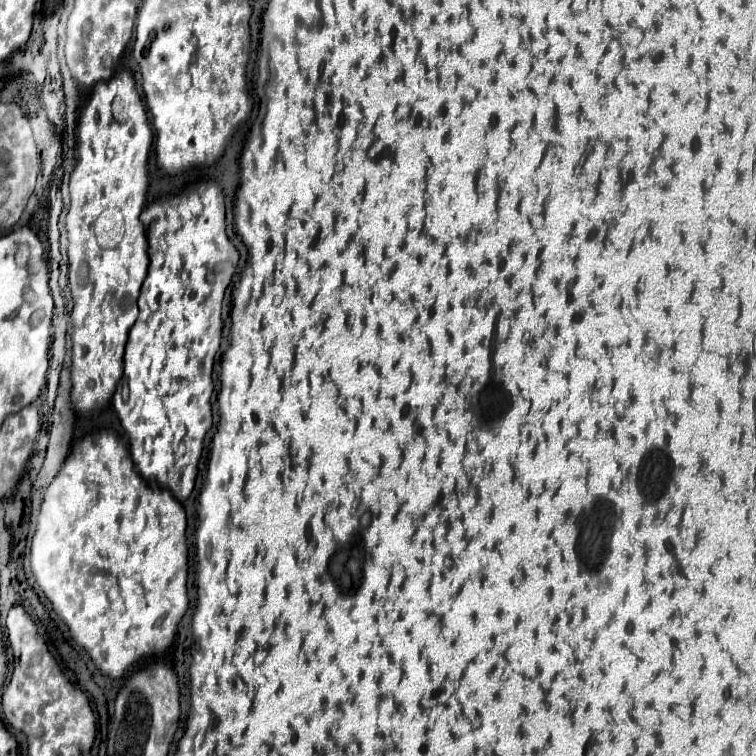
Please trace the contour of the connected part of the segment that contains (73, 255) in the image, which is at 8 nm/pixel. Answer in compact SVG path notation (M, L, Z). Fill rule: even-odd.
M117 70L111 80L97 84L89 92L87 104L79 112L77 124L77 166L69 180L71 206L67 212L67 236L69 236L69 288L73 296L73 364L71 364L71 398L79 412L91 412L109 402L115 392L115 384L123 374L123 350L127 334L137 320L137 296L149 268L149 242L145 228L139 222L139 214L145 206L149 190L149 150L151 130L139 92L135 90L135 78L129 70ZM117 208L123 216L123 236L113 246L101 246L95 236L95 220L105 212Z

